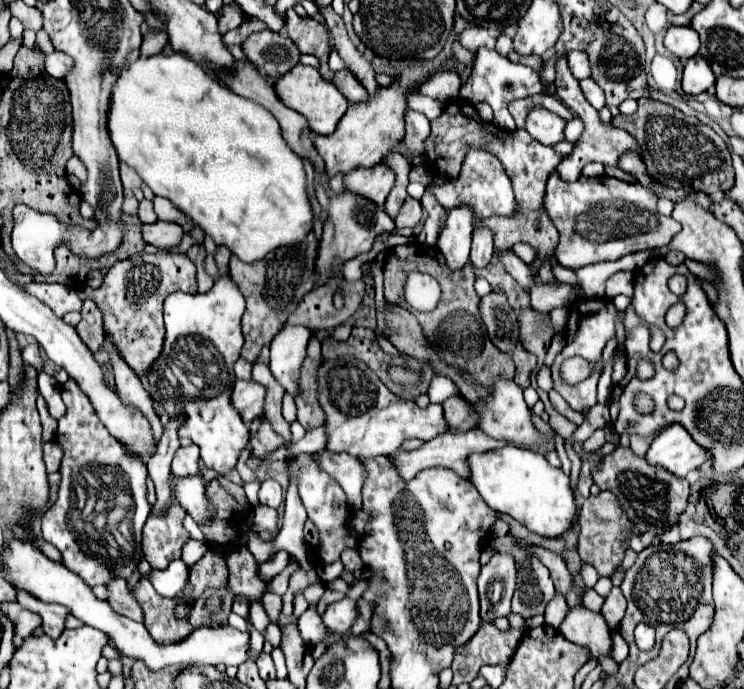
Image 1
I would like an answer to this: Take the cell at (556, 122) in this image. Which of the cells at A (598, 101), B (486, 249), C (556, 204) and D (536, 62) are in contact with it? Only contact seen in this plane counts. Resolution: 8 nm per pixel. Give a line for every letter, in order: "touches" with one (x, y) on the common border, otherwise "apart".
A: apart
B: apart
C: apart
D: apart

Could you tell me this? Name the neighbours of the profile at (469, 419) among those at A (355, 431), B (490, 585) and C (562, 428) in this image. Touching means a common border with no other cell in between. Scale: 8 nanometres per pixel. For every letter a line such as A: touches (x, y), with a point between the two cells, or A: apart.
A: touches (444, 417)
B: apart
C: apart

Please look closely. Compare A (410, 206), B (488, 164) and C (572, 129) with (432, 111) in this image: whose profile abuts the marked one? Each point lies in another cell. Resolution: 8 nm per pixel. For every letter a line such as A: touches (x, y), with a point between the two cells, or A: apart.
A: apart
B: apart
C: apart

